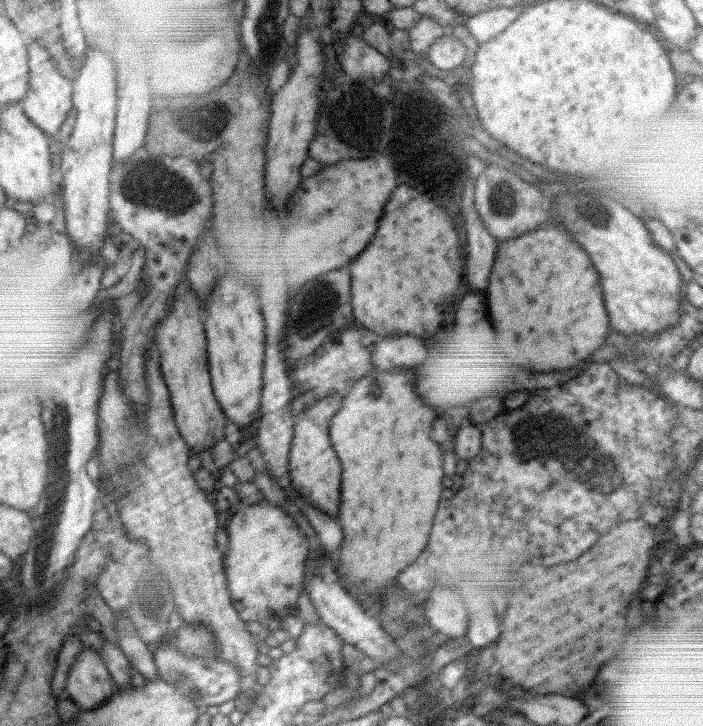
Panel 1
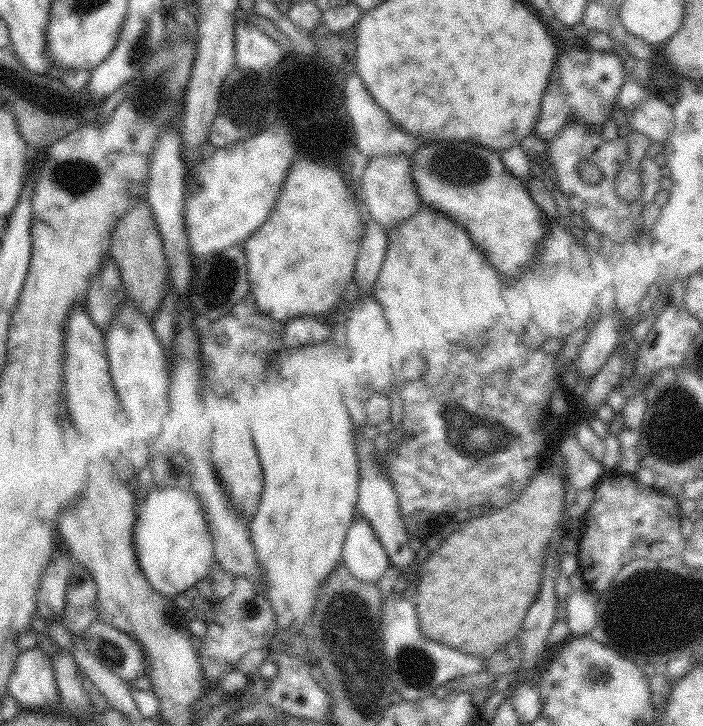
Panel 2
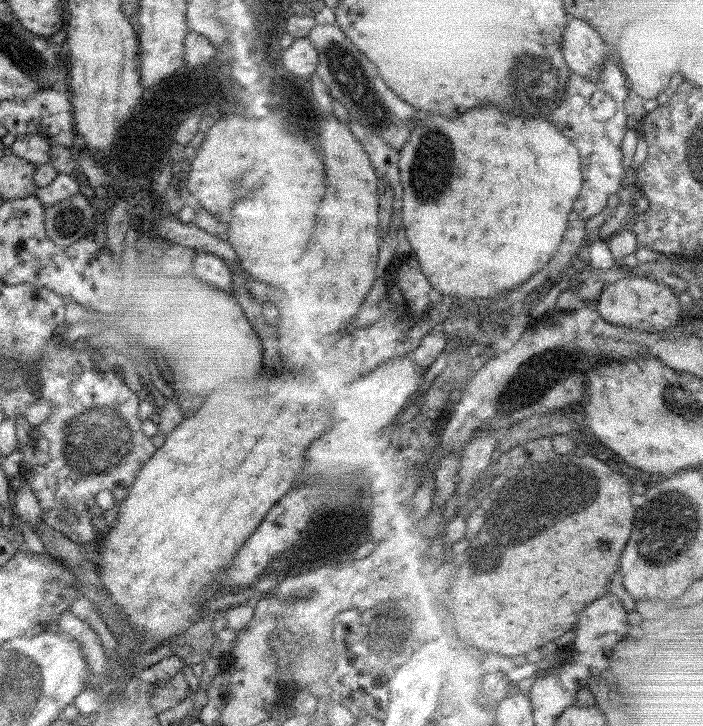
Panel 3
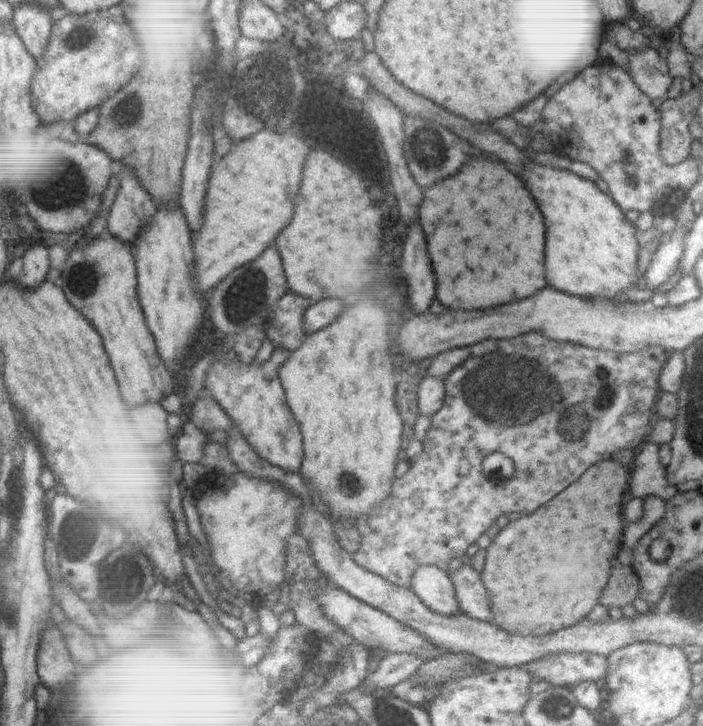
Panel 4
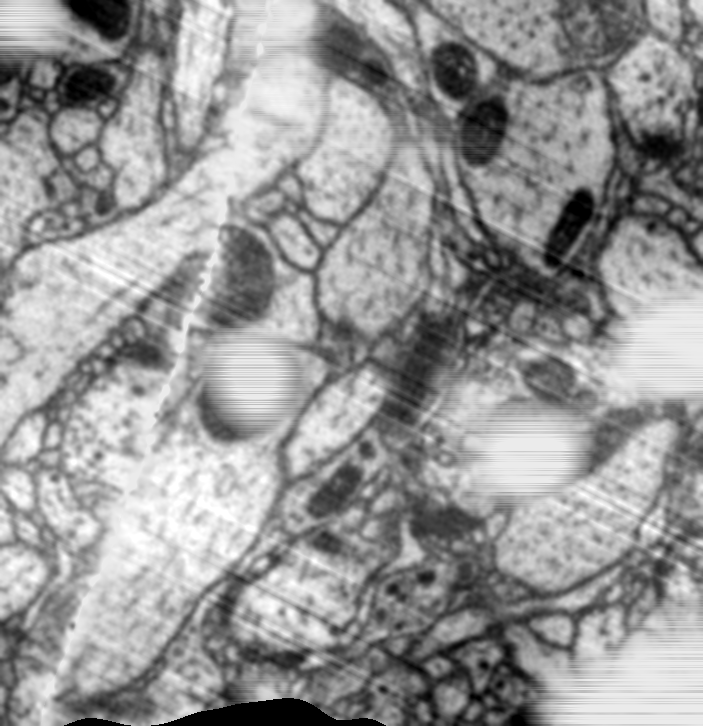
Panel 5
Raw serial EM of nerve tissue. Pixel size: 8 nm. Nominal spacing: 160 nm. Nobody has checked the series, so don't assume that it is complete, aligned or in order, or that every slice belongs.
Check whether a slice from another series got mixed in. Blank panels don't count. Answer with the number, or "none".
none

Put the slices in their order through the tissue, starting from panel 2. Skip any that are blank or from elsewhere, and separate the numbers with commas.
2, 1, 4, 5, 3

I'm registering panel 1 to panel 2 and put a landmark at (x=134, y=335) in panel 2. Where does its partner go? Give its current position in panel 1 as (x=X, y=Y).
(x=242, y=355)

